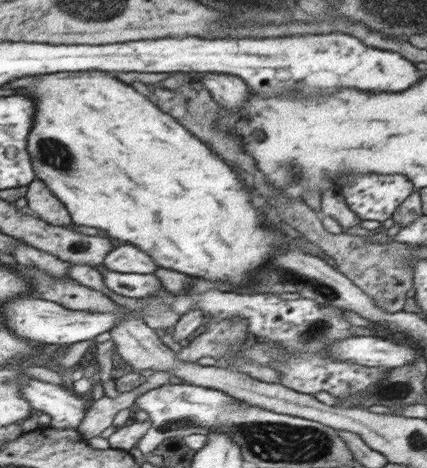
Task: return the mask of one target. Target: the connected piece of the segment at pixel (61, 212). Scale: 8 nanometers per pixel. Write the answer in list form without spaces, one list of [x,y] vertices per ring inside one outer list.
[[[38,177],[27,187],[25,198],[26,211],[46,220],[48,224],[66,227],[73,223],[68,209]]]

